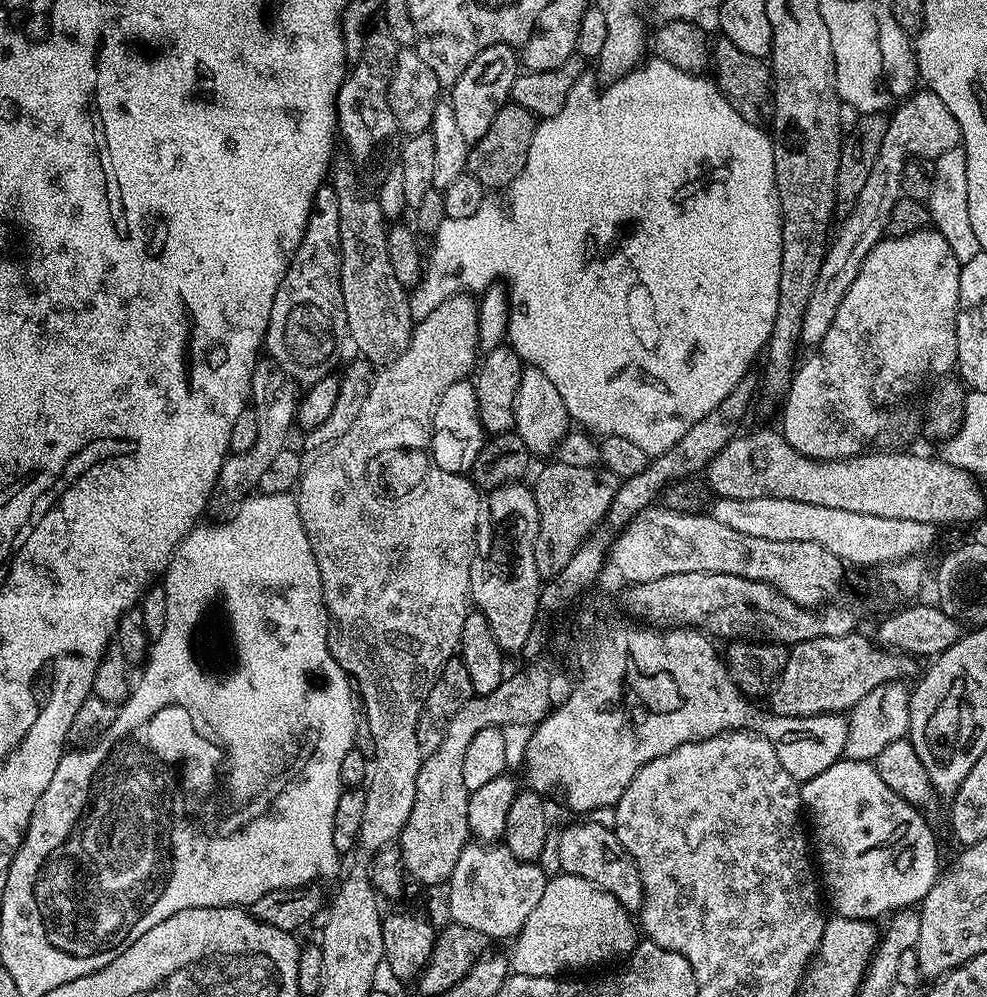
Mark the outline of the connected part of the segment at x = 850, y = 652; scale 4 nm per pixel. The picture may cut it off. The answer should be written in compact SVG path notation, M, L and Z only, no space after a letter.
M855 631L838 638L819 636L791 645L786 666L772 685L771 711L778 716L819 716L821 712L844 714L862 702L874 686L917 675L917 661L911 655L879 647L869 637L868 641L860 635Z

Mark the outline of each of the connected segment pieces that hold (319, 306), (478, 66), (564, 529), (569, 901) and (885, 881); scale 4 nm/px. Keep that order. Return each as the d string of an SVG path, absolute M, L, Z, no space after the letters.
M325 186L318 190L318 194L312 203L312 213L308 219L308 225L304 231L302 242L298 246L298 250L293 254L290 266L286 270L286 274L282 278L282 282L278 286L278 294L274 294L274 306L268 315L268 333L264 335L264 348L271 361L279 365L280 369L284 371L290 379L294 380L297 385L307 386L318 382L323 376L329 375L333 371L332 368L336 364L336 355L340 352L340 344L336 341L336 335L347 333L348 323L346 322L346 310L342 302L342 290L340 289L340 218L338 216L338 194L335 188Z
M495 44L486 46L486 50L482 50L482 54L478 54L478 58L474 58L466 70L462 70L462 78L450 85L450 103L455 121L469 146L475 146L480 141L482 134L490 130L490 122L494 122L498 110L509 103L517 75L517 49L510 44Z
M551 462L536 476L536 485L531 485L534 502L537 503L540 515L540 533L534 546L534 558L541 577L548 578L574 555L575 550L594 528L605 519L615 494L617 494L621 477L614 475L609 468L597 466L566 466L559 462Z
M556 874L549 879L546 890L542 890L542 899L539 900L538 906L534 906L530 918L526 918L522 930L514 937L512 952L510 951L510 968L518 976L560 978L565 974L579 973L576 972L579 968L604 964L615 956L627 957L628 953L636 948L637 943L637 925L629 912L618 902L618 898L614 898L614 894L594 886L594 882L586 882L586 878Z
M843 758L836 760L834 766L822 770L822 774L818 774L800 784L800 802L803 811L806 813L807 823L810 825L810 844L814 849L815 863L818 865L818 876L822 881L822 888L827 899L828 896L832 899L833 909L831 911L837 916L875 921L876 916L884 918L896 912L899 908L919 905L920 901L926 898L930 886L934 886L934 882L937 876L940 875L942 868L941 865L936 865L940 860L940 852L936 849L936 836L932 833L931 826L924 821L925 813L921 809L914 807L910 801L902 799L898 794L894 794L894 790L890 790L890 786L886 786L886 782L882 782L882 778L878 778L875 770L856 772L856 768L858 768L858 764L855 760Z

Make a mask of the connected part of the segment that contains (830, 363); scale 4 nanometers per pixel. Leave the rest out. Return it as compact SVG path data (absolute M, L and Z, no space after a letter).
M926 227L920 232L914 234L906 234L905 236L891 236L878 241L874 246L874 250L870 250L870 254L866 254L866 262L862 262L862 270L858 270L858 278L854 278L854 282L850 285L850 290L846 290L846 298L842 298L842 306L838 306L838 314L834 314L834 322L830 322L830 330L826 330L826 338L822 338L822 342L815 345L812 357L808 361L801 363L799 367L793 371L792 384L788 387L787 396L783 397L782 405L784 404L784 425L782 425L782 431L786 442L798 450L804 456L810 456L813 460L842 460L846 456L858 456L861 455L869 446L896 446L900 439L908 440L912 436L912 427L917 427L918 424L918 412L911 408L908 403L919 394L923 393L925 389L929 387L928 379L931 376L935 378L944 378L949 375L956 367L956 351L958 350L958 342L956 341L956 311L958 310L958 278L960 277L960 262L958 258L954 256L950 243L946 242L946 238L939 232L933 230L931 227Z

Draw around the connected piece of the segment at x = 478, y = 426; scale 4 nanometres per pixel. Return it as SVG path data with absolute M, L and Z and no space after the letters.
M465 378L446 386L432 411L432 439L430 455L432 463L447 472L471 473L479 452L486 443L486 433L478 414L476 385Z

